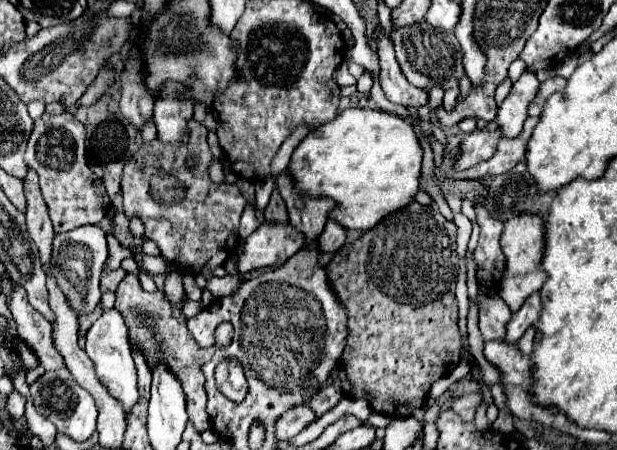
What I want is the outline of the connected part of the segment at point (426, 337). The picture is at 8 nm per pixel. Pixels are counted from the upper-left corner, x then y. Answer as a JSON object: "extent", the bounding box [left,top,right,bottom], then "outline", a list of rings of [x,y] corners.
{"extent":[326,203,462,417],"outline":[[[410,203],[390,215],[386,215],[374,229],[366,231],[360,239],[356,239],[350,245],[344,245],[334,257],[332,261],[326,265],[326,275],[330,281],[332,291],[336,293],[338,301],[344,305],[346,313],[348,313],[348,343],[346,349],[342,353],[340,359],[340,377],[348,379],[348,389],[350,389],[350,397],[354,399],[366,399],[368,405],[376,411],[376,413],[384,413],[390,417],[408,417],[414,409],[422,407],[426,401],[426,395],[430,391],[430,385],[434,381],[438,381],[440,377],[446,375],[446,371],[450,371],[454,365],[458,365],[460,361],[460,349],[462,349],[462,341],[460,341],[460,331],[458,331],[458,303],[454,297],[454,285],[456,285],[456,275],[458,275],[458,257],[456,257],[456,225],[446,221],[436,205],[420,205],[420,203]]]}

